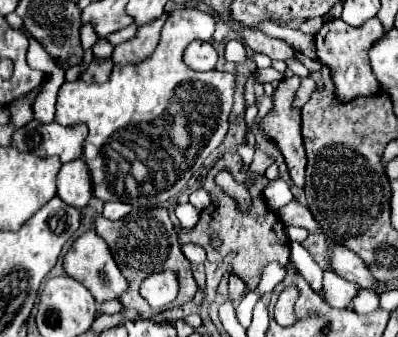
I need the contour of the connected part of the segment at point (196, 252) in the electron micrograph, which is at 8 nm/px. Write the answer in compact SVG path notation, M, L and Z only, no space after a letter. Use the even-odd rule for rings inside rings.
M183 244L183 254L191 260L191 262L205 262L205 250L197 244Z

